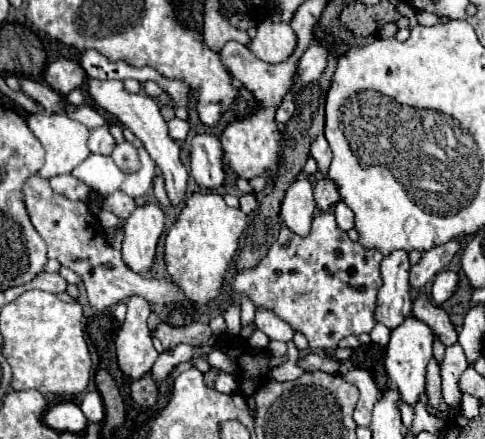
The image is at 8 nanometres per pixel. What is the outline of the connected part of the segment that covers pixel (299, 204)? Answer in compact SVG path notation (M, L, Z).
M296 180L286 190L280 202L282 224L298 236L306 236L310 232L310 222L316 210L316 204L312 198L312 186L314 184L310 180Z

